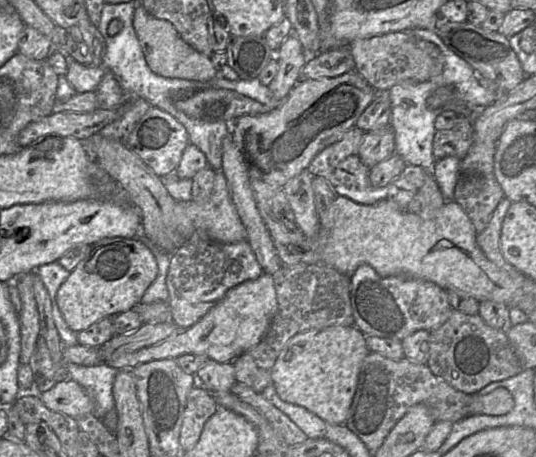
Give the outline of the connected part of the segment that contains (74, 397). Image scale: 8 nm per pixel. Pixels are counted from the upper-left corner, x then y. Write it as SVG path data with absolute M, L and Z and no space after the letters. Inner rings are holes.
M73 379L57 382L39 394L50 410L61 412L74 419L94 414L94 402L87 391Z

